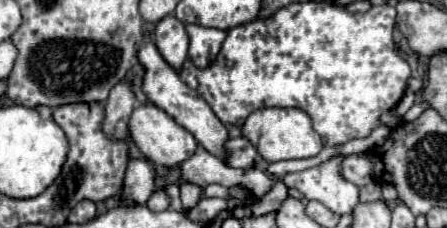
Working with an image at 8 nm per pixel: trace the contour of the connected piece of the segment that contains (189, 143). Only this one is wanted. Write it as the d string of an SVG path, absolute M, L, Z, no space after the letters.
M141 105L131 113L129 119L129 131L131 131L131 139L133 143L139 147L139 151L153 161L155 165L163 165L163 167L177 167L181 165L185 159L189 159L195 151L197 151L197 141L195 137L181 127L179 123L175 123L173 117L169 117L163 109L155 107L155 105Z

